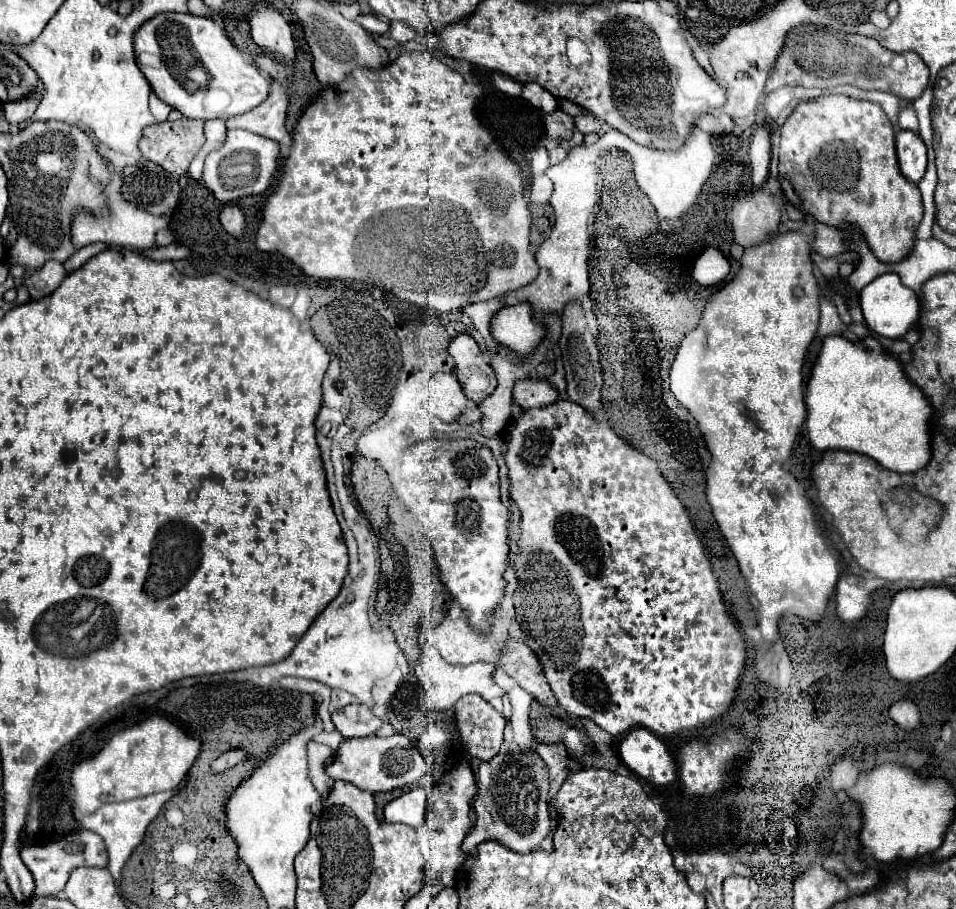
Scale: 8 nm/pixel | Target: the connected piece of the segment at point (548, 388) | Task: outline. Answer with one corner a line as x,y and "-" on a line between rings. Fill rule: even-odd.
520,379
514,385
514,401
522,409
544,407
556,399
558,399
556,389
544,379

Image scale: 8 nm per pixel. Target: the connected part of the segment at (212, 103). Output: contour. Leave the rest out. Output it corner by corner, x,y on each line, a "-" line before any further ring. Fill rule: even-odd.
160,13
148,19
140,29
134,33
134,53
140,71
146,73
146,79
152,91
176,111
190,119
228,119
240,113
246,113
266,101
272,89
272,81
264,77
244,55
232,45
226,37
226,31
212,19
196,17
190,13

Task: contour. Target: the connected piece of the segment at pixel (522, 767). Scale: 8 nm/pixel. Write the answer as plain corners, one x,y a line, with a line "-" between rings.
532,751
498,753
490,761
470,759
478,793
474,801
476,825
466,835
464,851
476,853
476,847
484,841
500,841
516,853
530,853
540,847
540,841
550,829
548,819
548,775
546,763

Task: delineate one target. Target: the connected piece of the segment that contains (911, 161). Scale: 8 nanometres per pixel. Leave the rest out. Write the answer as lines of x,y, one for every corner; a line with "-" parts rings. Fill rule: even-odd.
900,131
896,135
896,157
900,171
912,183
918,183
926,173
926,145
918,135

